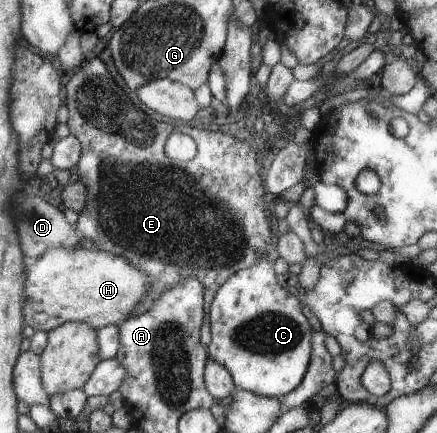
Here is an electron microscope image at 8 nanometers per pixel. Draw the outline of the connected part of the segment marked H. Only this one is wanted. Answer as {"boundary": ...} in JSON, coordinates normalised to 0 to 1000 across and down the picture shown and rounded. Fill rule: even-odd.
{"boundary":[[[130,570],[98,580],[57,619],[53,739],[82,764],[117,762],[146,744],[188,744],[211,760],[272,751],[302,725],[348,654],[281,594],[249,580]]]}

